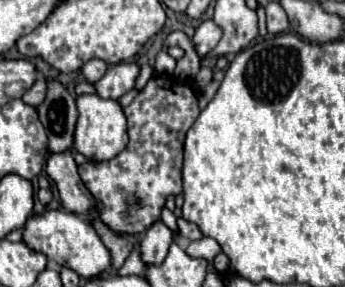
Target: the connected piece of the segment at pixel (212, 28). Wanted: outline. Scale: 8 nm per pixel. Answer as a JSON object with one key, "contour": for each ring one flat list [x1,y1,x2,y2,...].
{"contour":[[212,19,208,21,202,21,192,37,192,43,194,43,194,49,200,57,208,55,216,43,220,41,220,27,216,27,216,23,212,23]]}

